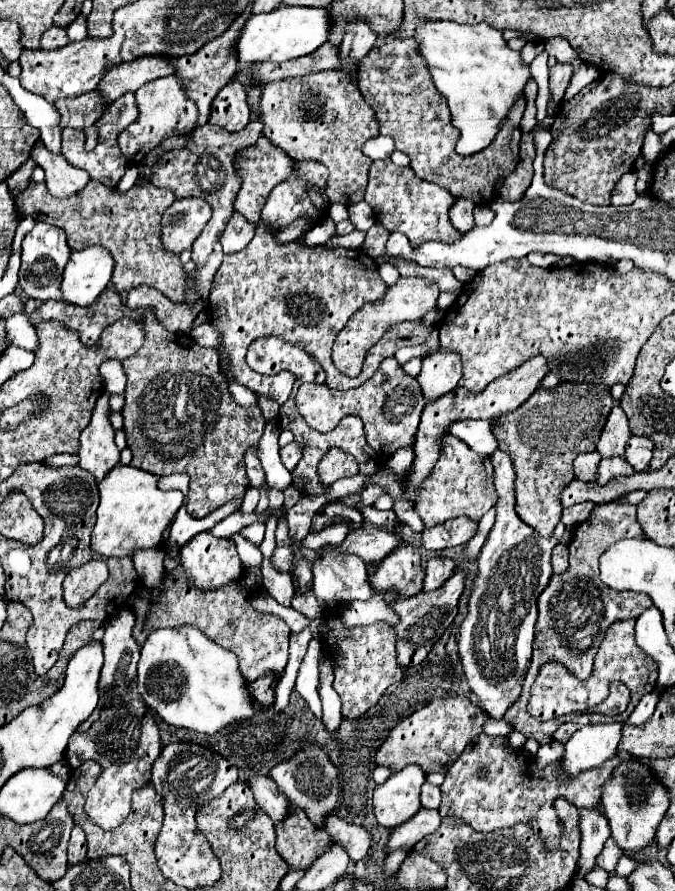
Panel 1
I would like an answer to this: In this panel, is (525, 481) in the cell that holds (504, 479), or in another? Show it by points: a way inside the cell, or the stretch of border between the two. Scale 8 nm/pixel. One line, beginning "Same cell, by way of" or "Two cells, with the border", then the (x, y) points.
Two cells, with the border (498, 445), (510, 455), (511, 460), (514, 462), (516, 472), (516, 513), (524, 523), (530, 525), (542, 537), (548, 538), (553, 536)

